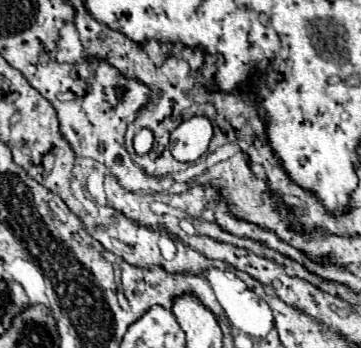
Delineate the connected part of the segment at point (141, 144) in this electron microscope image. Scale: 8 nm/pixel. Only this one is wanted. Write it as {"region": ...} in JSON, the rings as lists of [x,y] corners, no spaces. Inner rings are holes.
{"region":[[[143,128],[142,131],[136,133],[134,137],[134,149],[138,155],[146,155],[153,145],[154,136],[148,128]]]}

